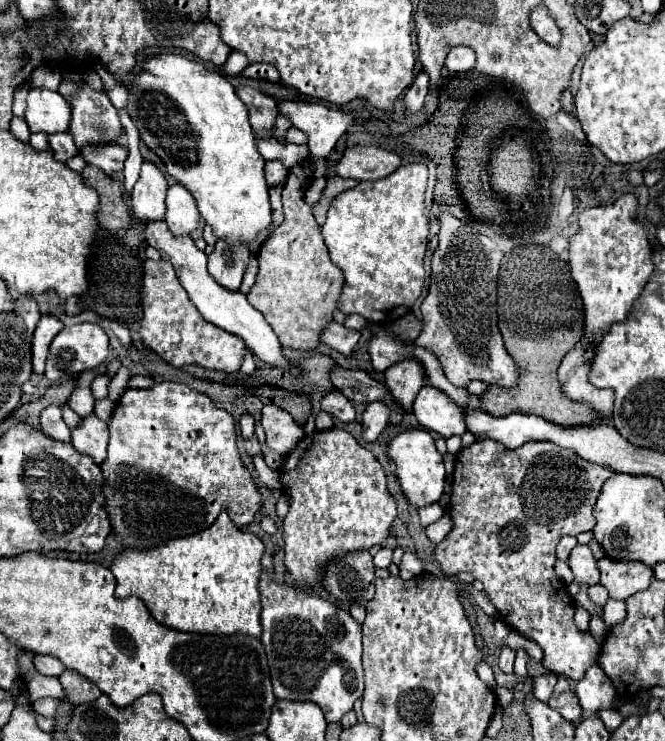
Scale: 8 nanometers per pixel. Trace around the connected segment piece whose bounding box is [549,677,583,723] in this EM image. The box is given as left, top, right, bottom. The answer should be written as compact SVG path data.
M559 677L557 685L555 685L555 693L549 699L549 705L573 723L583 715L583 709L577 701L577 695L571 691L571 685L569 685L567 677Z

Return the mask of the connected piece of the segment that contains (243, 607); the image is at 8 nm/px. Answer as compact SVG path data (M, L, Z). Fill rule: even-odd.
M221 511L205 531L173 539L149 551L123 551L111 565L117 579L115 597L139 597L151 615L165 627L185 633L251 635L261 637L261 557L263 541L233 525Z

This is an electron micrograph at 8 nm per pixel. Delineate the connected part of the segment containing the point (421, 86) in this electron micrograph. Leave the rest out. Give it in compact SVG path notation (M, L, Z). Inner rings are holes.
M419 73L415 77L415 81L409 85L409 89L403 95L405 115L413 115L423 107L423 99L427 95L427 85L429 85L429 77L425 77L425 73Z

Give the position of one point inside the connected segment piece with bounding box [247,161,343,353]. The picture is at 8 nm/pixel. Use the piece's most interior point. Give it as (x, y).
(297, 288)

